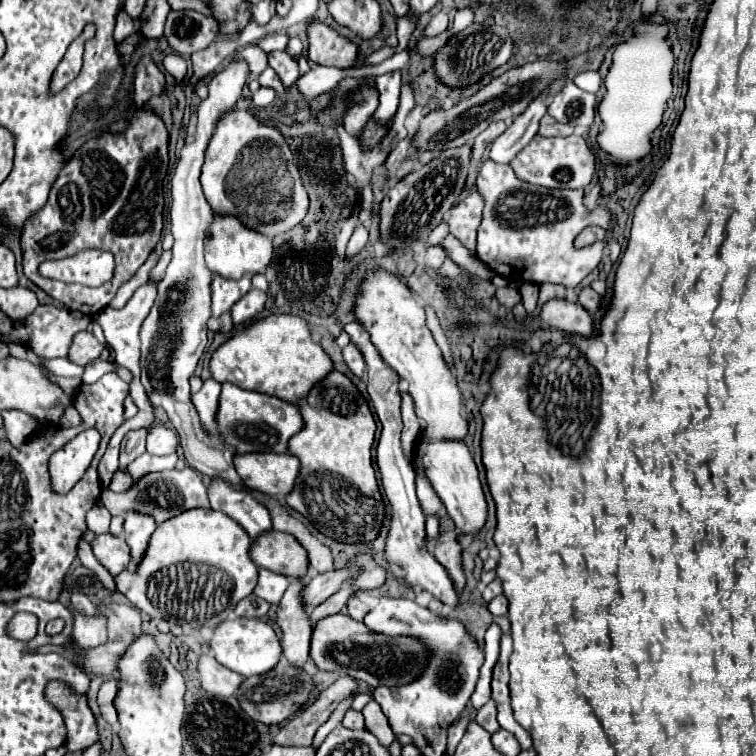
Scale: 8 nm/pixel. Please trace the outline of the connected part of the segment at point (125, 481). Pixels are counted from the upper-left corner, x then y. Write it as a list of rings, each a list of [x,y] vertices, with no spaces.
[[[117,469],[111,483],[109,483],[109,489],[111,491],[123,491],[123,487],[129,487],[129,485],[133,485],[133,477],[127,471]]]

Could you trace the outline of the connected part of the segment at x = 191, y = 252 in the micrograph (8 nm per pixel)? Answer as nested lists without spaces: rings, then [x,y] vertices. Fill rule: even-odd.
[[[231,59],[223,71],[215,73],[209,81],[209,97],[205,101],[199,103],[199,123],[197,123],[197,135],[195,141],[191,145],[185,145],[181,149],[181,157],[179,163],[175,167],[173,179],[171,179],[171,233],[173,233],[173,249],[171,249],[171,263],[167,267],[167,273],[163,277],[163,281],[157,285],[157,299],[149,311],[149,315],[145,317],[143,325],[141,325],[141,383],[147,391],[147,397],[153,407],[163,407],[169,415],[169,421],[173,423],[173,427],[177,429],[179,437],[181,437],[181,447],[185,453],[185,459],[189,463],[189,467],[193,467],[199,473],[205,475],[221,475],[223,479],[229,479],[233,483],[241,483],[235,467],[233,467],[233,453],[227,447],[221,447],[217,437],[207,435],[201,429],[197,411],[191,403],[191,395],[189,395],[189,379],[197,369],[197,363],[205,351],[207,345],[207,321],[211,317],[211,279],[213,273],[207,269],[205,259],[203,259],[203,243],[209,231],[209,223],[213,223],[213,211],[209,207],[209,203],[205,201],[205,195],[201,191],[201,183],[199,183],[199,175],[201,175],[201,165],[205,159],[205,149],[209,145],[209,139],[217,127],[217,123],[221,121],[221,117],[229,111],[233,111],[237,99],[241,97],[241,91],[247,83],[249,77],[249,65],[245,59]]]

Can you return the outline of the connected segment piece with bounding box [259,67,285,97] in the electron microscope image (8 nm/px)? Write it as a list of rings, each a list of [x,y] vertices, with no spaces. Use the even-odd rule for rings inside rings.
[[[267,67],[267,69],[259,75],[259,83],[261,83],[261,85],[265,85],[265,87],[273,87],[273,89],[277,91],[277,97],[283,97],[285,87],[283,87],[281,79],[277,77],[277,73],[275,73],[271,67]]]

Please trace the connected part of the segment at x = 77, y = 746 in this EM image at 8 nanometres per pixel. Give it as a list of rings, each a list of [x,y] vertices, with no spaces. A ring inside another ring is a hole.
[[[53,681],[47,685],[47,699],[63,713],[67,725],[67,749],[81,751],[97,743],[97,723],[87,705],[85,695],[75,695],[65,683]]]

